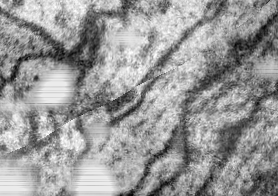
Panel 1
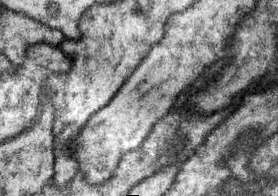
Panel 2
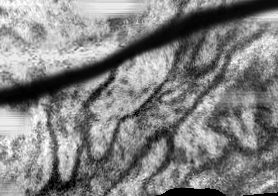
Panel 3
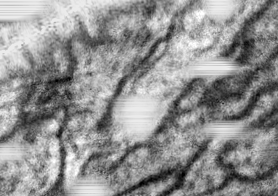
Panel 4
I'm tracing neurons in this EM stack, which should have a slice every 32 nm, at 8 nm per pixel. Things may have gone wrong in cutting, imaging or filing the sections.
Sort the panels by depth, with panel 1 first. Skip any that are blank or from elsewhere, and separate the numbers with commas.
1, 2, 3, 4

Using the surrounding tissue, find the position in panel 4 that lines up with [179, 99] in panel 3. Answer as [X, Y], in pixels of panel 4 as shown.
[196, 127]

